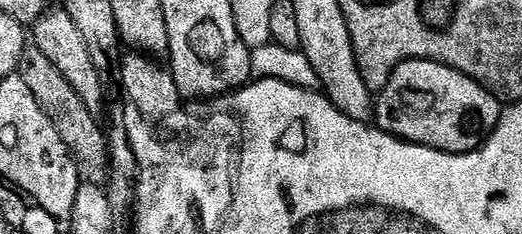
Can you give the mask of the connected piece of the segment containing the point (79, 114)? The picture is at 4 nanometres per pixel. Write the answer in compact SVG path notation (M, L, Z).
M35 46L25 47L18 75L22 78L22 82L26 82L26 87L34 94L38 106L42 106L50 122L56 124L62 142L80 169L81 177L93 184L103 185L110 175L110 161L108 138L102 124L100 128L99 122L96 121L97 113L90 111L86 102L78 98L74 86L70 86L70 82L62 78L62 70L57 70L54 62L50 62L50 58L46 58L46 54L42 54L42 50L38 50Z

